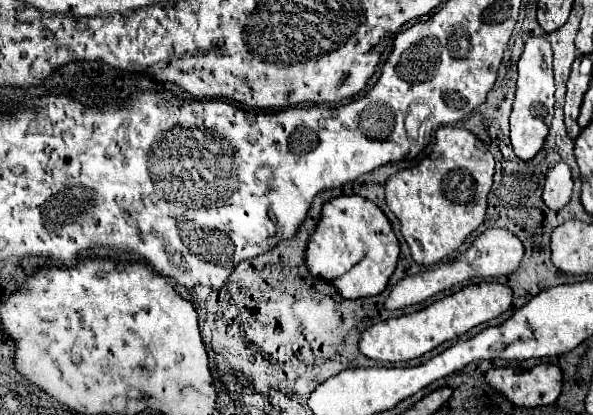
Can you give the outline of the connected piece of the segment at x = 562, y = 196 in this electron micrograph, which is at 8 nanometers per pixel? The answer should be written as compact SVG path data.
M560 161L554 167L550 167L550 171L546 173L546 185L544 185L542 199L550 209L558 211L570 201L572 187L574 187L572 171L564 161Z

